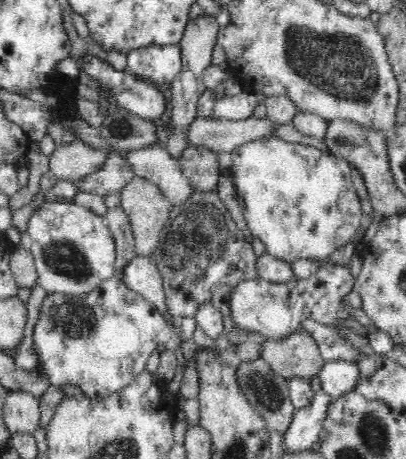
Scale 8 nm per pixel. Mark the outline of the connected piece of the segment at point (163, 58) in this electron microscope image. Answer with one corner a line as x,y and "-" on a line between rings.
180,44
143,46
126,52
125,70
147,82
171,83
182,70

